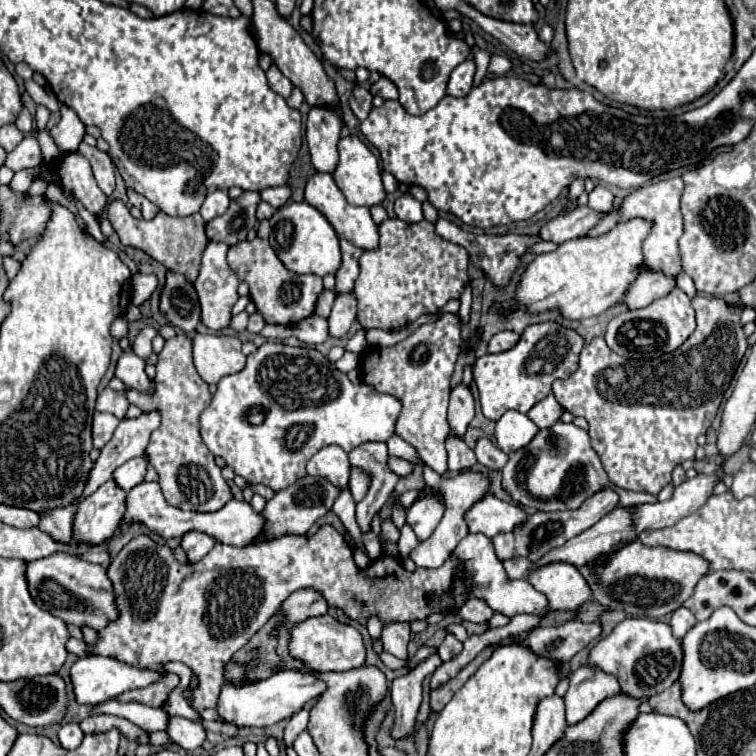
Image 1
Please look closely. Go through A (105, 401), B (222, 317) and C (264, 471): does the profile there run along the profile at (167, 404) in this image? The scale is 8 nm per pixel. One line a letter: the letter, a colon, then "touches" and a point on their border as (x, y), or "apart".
A: touches (126, 397)
B: apart
C: touches (200, 431)

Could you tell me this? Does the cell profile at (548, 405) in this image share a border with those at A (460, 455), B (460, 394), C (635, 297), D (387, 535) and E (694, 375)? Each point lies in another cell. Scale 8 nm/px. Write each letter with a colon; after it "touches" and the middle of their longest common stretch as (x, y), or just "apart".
A: apart
B: apart
C: apart
D: apart
E: touches (558, 401)

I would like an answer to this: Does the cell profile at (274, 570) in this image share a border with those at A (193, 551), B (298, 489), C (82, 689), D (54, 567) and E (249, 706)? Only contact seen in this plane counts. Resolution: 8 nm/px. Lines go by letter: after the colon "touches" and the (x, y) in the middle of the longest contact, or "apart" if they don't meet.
A: touches (203, 556)
B: touches (278, 537)
C: touches (123, 661)
D: touches (114, 598)
E: touches (218, 695)

